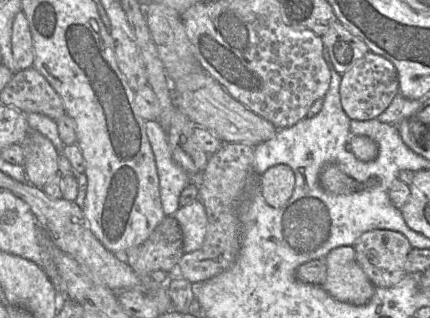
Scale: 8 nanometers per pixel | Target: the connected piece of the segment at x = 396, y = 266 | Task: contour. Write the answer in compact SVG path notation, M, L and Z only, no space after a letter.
M385 229L367 231L354 249L359 266L375 287L395 286L407 276L405 262L412 246L403 234Z

